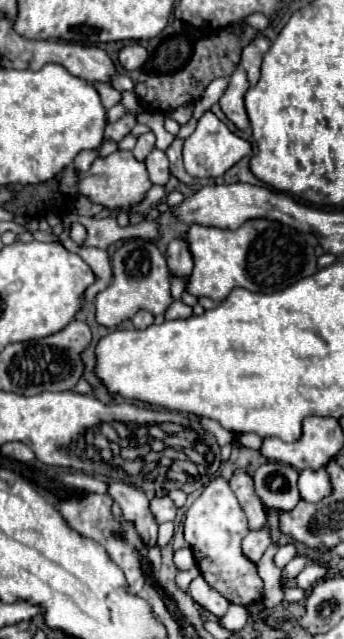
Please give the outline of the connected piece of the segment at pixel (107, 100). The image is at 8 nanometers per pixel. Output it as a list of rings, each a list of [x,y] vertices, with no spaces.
[[[93,82],[93,88],[99,92],[99,98],[101,98],[101,104],[109,110],[113,104],[121,102],[121,92],[115,90],[111,84],[95,84]]]

